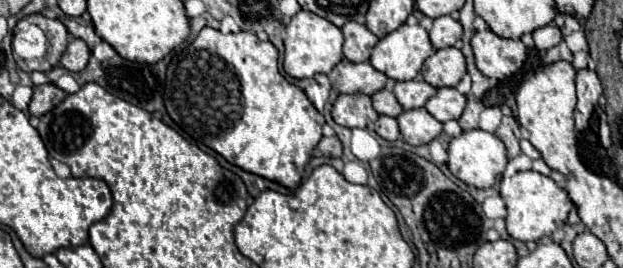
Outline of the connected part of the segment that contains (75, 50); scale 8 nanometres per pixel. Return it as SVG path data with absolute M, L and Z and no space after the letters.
M71 39L67 51L61 57L61 67L65 67L67 71L83 71L87 61L89 61L89 57L91 57L91 51L85 45L85 41Z

